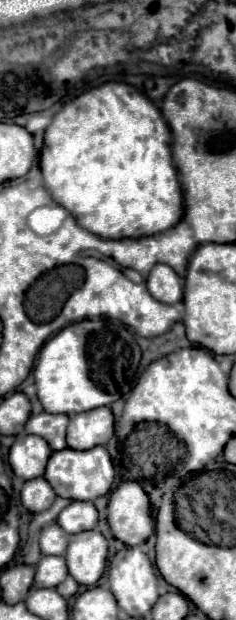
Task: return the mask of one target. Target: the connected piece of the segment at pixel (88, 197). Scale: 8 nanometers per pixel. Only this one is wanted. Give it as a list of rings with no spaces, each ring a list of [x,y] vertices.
[[[107,82],[99,88],[93,88],[81,96],[77,96],[75,100],[71,100],[61,112],[55,114],[53,122],[49,124],[49,128],[45,130],[45,146],[41,150],[41,174],[43,174],[43,184],[49,190],[51,198],[61,204],[63,208],[67,208],[71,212],[71,216],[77,220],[77,224],[101,238],[143,238],[143,236],[151,236],[157,232],[163,232],[171,226],[175,226],[181,216],[183,216],[183,194],[181,194],[181,186],[177,180],[177,170],[173,166],[171,160],[171,132],[167,122],[163,120],[161,112],[153,106],[153,102],[143,96],[137,88],[133,88],[131,84],[125,82]]]

